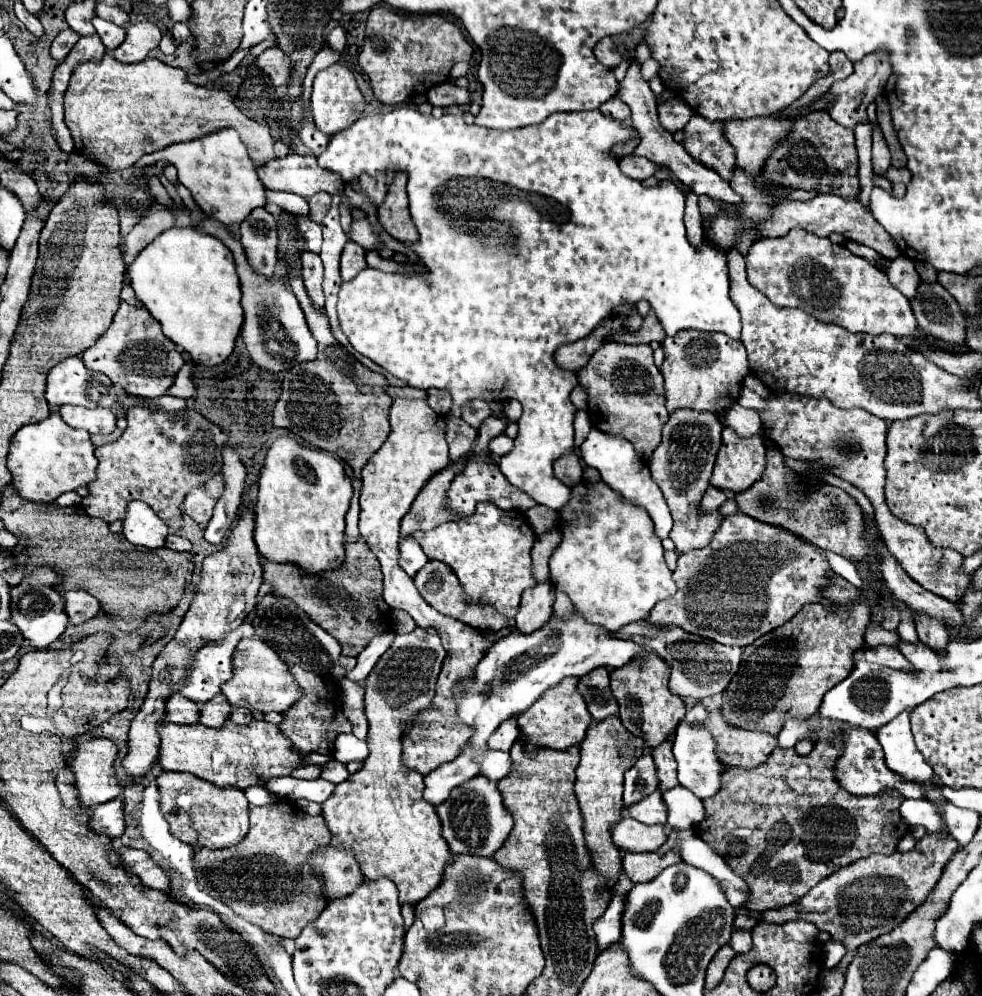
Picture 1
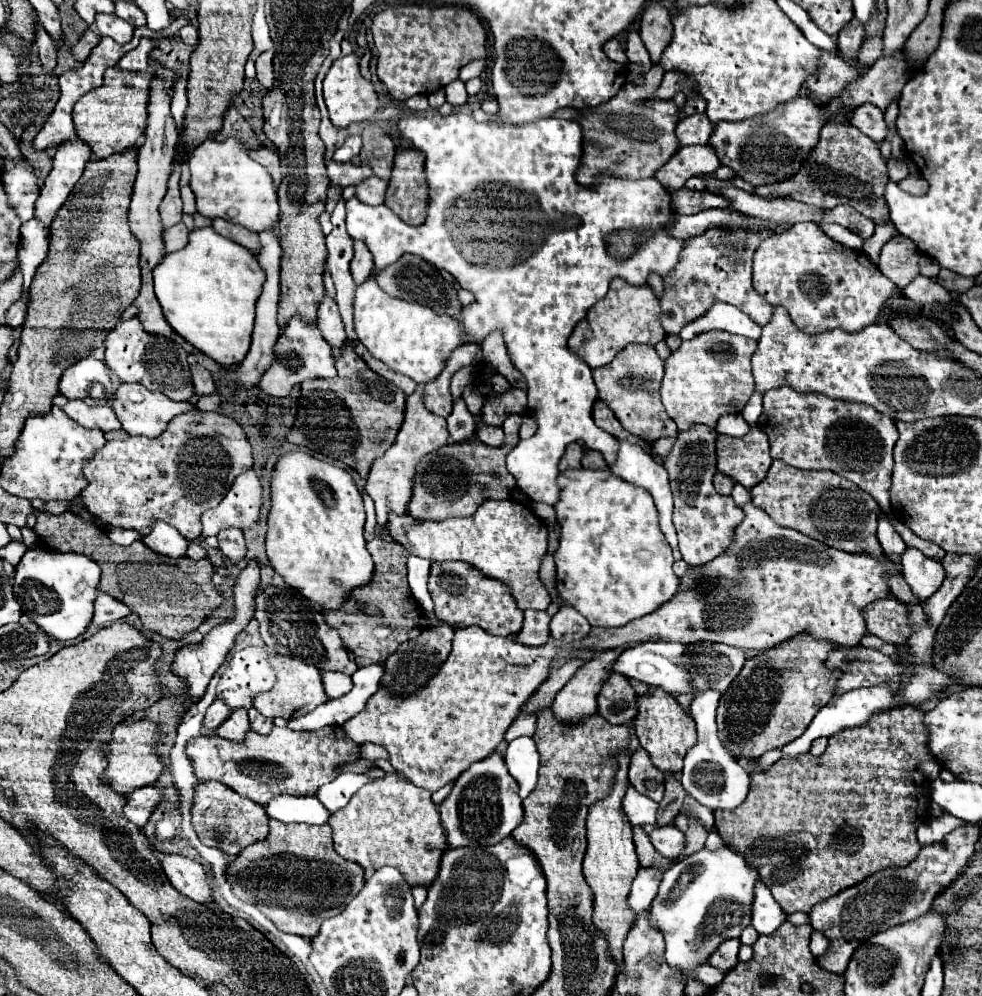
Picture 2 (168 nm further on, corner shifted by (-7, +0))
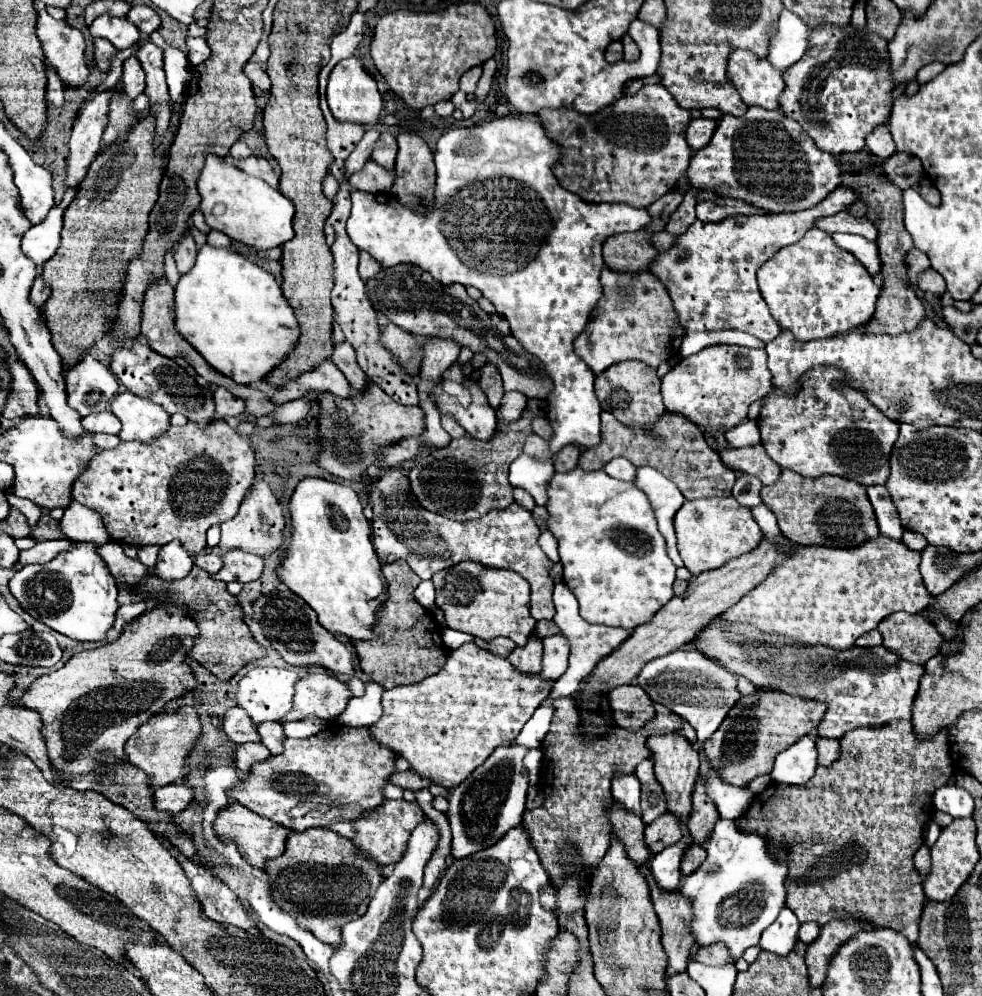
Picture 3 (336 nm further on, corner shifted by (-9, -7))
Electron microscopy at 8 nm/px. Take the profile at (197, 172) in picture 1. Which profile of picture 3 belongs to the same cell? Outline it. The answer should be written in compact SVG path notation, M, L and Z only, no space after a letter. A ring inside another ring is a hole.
M216 154L206 156L206 164L198 180L198 192L202 196L200 210L206 218L206 224L214 230L228 234L236 242L266 250L282 246L294 236L292 202L284 198L276 188L268 186L264 180L242 172L226 158L220 158Z

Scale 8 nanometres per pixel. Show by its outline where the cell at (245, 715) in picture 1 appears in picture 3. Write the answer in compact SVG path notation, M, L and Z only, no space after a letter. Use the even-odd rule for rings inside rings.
M272 722L272 724L256 724L256 730L260 734L262 744L272 752L272 754L280 754L282 752L282 724Z

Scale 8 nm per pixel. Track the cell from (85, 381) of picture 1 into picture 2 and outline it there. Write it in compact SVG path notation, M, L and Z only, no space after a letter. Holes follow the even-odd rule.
M92 355L68 367L60 379L60 393L66 399L82 399L88 405L110 405L112 391L108 367Z

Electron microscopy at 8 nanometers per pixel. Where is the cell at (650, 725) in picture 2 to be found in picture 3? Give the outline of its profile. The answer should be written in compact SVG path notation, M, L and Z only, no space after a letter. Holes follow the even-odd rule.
M670 732L670 734L656 734L648 738L648 750L652 752L652 762L654 762L654 774L656 780L662 784L664 794L666 794L666 802L668 802L668 810L674 812L676 816L680 816L682 820L688 818L690 810L692 810L692 790L694 790L694 782L698 778L698 768L700 768L700 758L698 752L694 750L694 746L680 734L680 732Z

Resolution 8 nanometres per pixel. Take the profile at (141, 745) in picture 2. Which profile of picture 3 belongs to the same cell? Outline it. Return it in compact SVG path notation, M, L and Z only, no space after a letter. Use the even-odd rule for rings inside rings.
M192 708L160 712L152 716L146 724L142 724L134 736L128 738L124 752L128 756L128 762L148 776L150 786L158 788L158 786L178 782L182 776L186 776L188 766L184 758L190 752L198 734L200 734L200 720Z

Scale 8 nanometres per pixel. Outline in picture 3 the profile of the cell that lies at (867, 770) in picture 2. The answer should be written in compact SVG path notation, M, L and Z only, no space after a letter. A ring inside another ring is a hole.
M892 720L890 724L876 726L876 728L856 728L844 738L840 738L840 756L836 762L832 762L828 768L818 766L812 780L802 786L788 786L788 784L770 784L752 804L750 812L742 818L736 820L736 826L742 832L756 832L768 840L768 852L772 854L774 860L784 862L788 868L786 876L786 906L798 916L800 922L816 922L816 924L826 924L832 918L844 918L844 916L854 916L862 920L876 922L878 926L888 926L892 930L902 932L910 942L918 940L918 922L920 914L924 908L924 892L922 892L922 876L916 872L916 866L912 864L912 858L916 850L924 844L924 830L928 820L934 814L934 804L932 804L932 794L948 784L948 778L952 774L952 760L948 754L948 730L938 730L934 736L922 738L920 734L914 732L910 720Z

